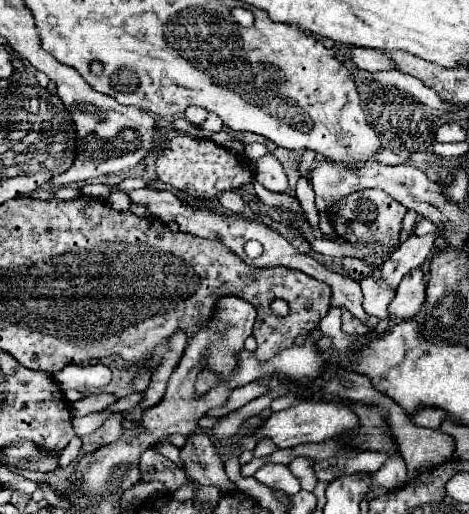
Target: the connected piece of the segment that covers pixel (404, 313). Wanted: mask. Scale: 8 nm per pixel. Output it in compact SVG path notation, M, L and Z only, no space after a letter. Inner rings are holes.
M415 268L401 280L401 284L395 292L395 298L389 304L391 316L395 316L397 320L409 320L421 312L423 302L425 302L423 278L425 278L425 274L419 268Z

